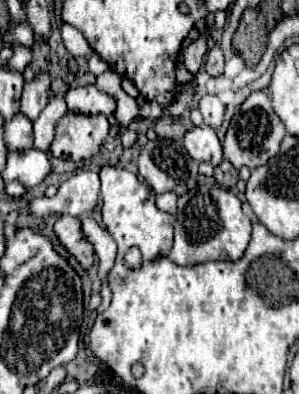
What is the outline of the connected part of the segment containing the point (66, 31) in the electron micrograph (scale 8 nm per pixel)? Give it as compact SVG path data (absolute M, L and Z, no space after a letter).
M63 24L63 28L61 28L61 36L63 36L63 44L65 44L65 48L67 48L75 58L77 58L77 56L91 58L93 50L91 50L89 42L83 38L83 34L81 34L77 28L73 28L71 24Z

